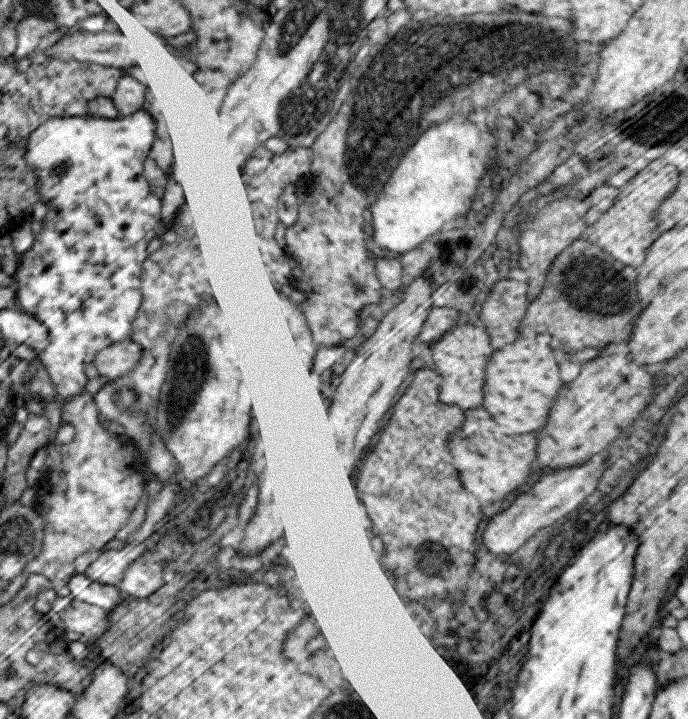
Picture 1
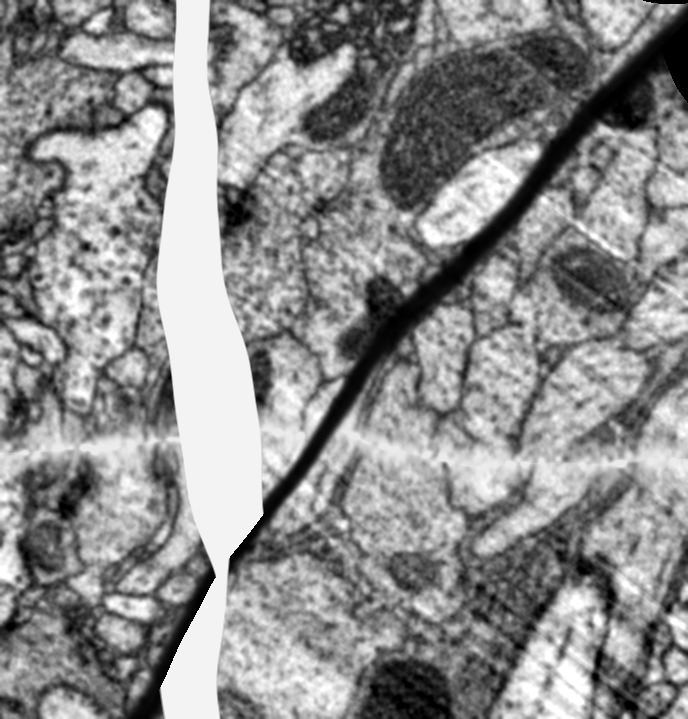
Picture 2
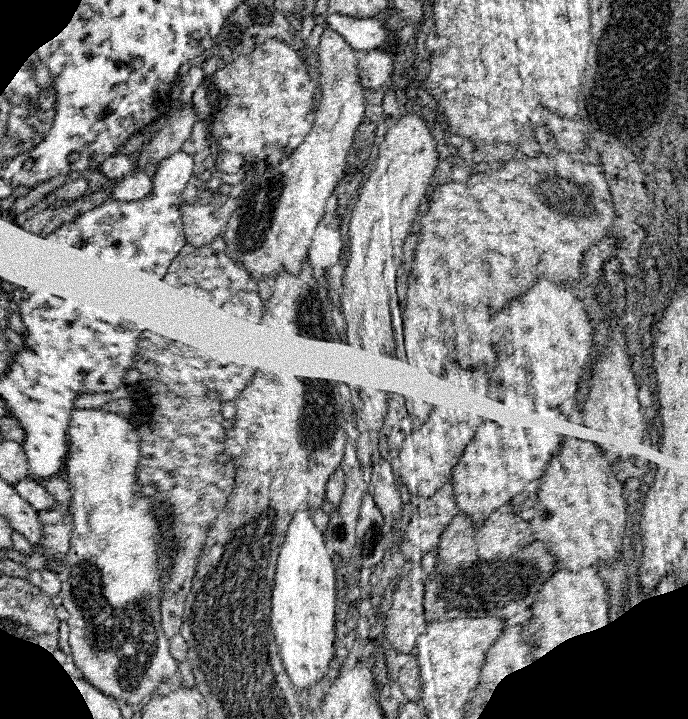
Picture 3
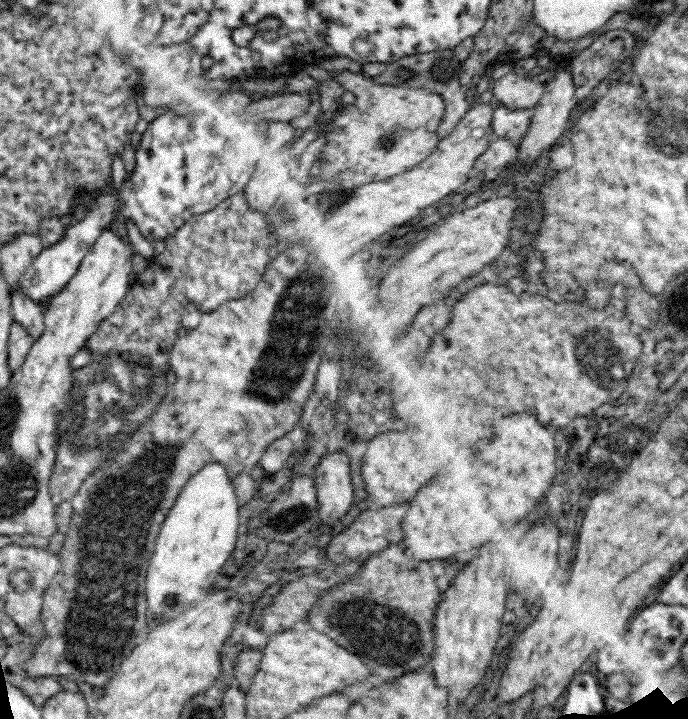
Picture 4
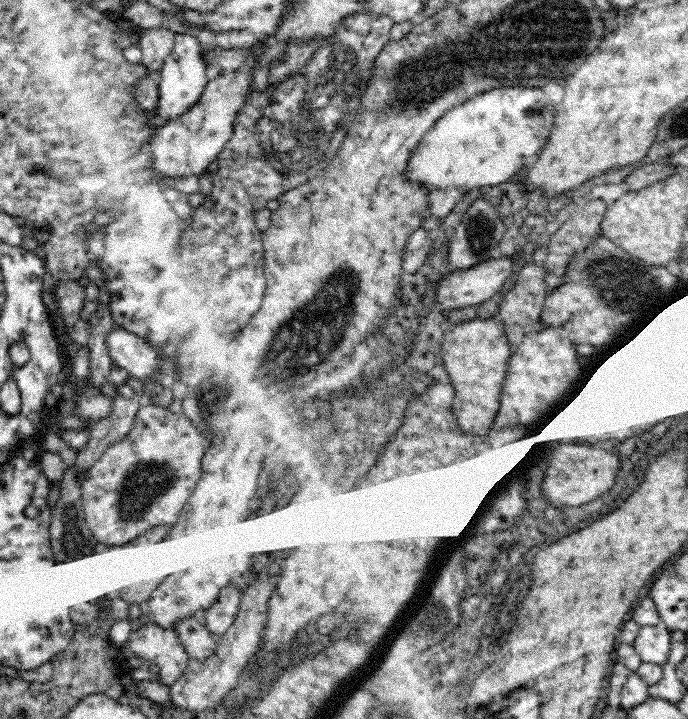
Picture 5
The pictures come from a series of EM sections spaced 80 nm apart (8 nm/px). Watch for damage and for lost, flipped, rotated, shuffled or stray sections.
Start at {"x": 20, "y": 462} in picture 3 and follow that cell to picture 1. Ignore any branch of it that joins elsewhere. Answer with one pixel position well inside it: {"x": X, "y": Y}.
{"x": 129, "y": 97}

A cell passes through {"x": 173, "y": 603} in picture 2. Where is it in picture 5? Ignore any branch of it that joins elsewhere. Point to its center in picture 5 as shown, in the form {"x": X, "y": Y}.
{"x": 217, "y": 619}

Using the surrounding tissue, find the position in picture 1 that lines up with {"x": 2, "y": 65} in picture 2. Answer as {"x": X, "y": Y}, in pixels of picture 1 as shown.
{"x": 14, "y": 60}

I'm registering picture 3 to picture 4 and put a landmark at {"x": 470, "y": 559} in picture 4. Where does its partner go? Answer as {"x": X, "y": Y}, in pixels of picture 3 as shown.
{"x": 558, "y": 479}

